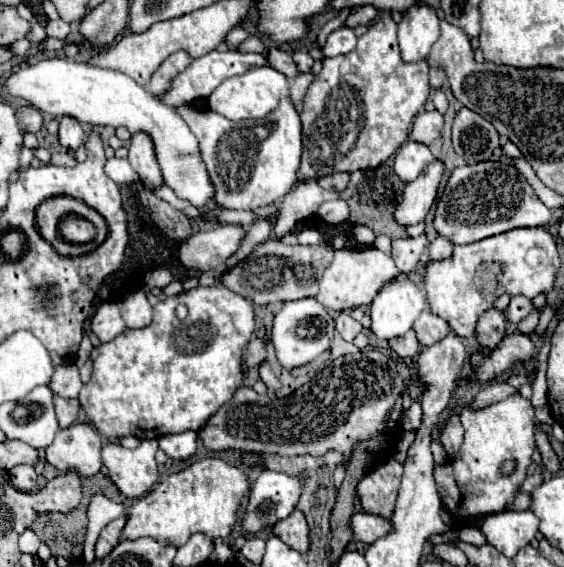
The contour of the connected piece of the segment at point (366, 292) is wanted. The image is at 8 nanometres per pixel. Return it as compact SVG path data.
M375 247L361 249L361 251L341 249L341 251L335 251L335 259L325 269L321 277L321 289L315 299L323 307L333 311L345 311L351 307L369 305L375 299L375 295L381 291L381 287L387 285L389 281L395 281L399 275L403 275L403 271L397 269L393 259Z

